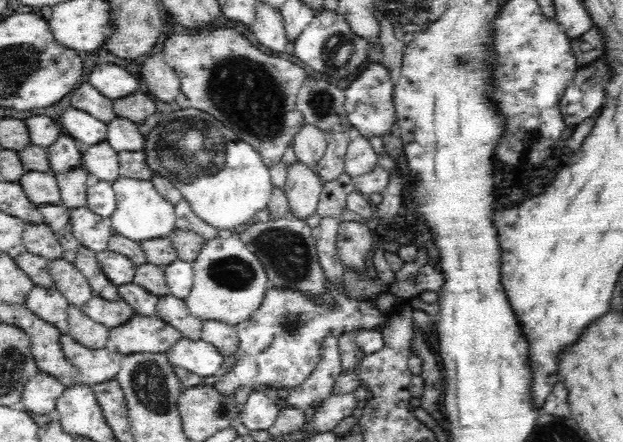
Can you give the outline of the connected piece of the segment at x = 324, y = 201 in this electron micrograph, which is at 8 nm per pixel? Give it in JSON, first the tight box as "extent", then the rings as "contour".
{"extent":[317,172,355,218],"contour":[[[341,172],[333,180],[323,184],[322,192],[317,206],[320,218],[341,218],[341,213],[346,208],[346,198],[355,191],[352,178],[346,172]]]}

